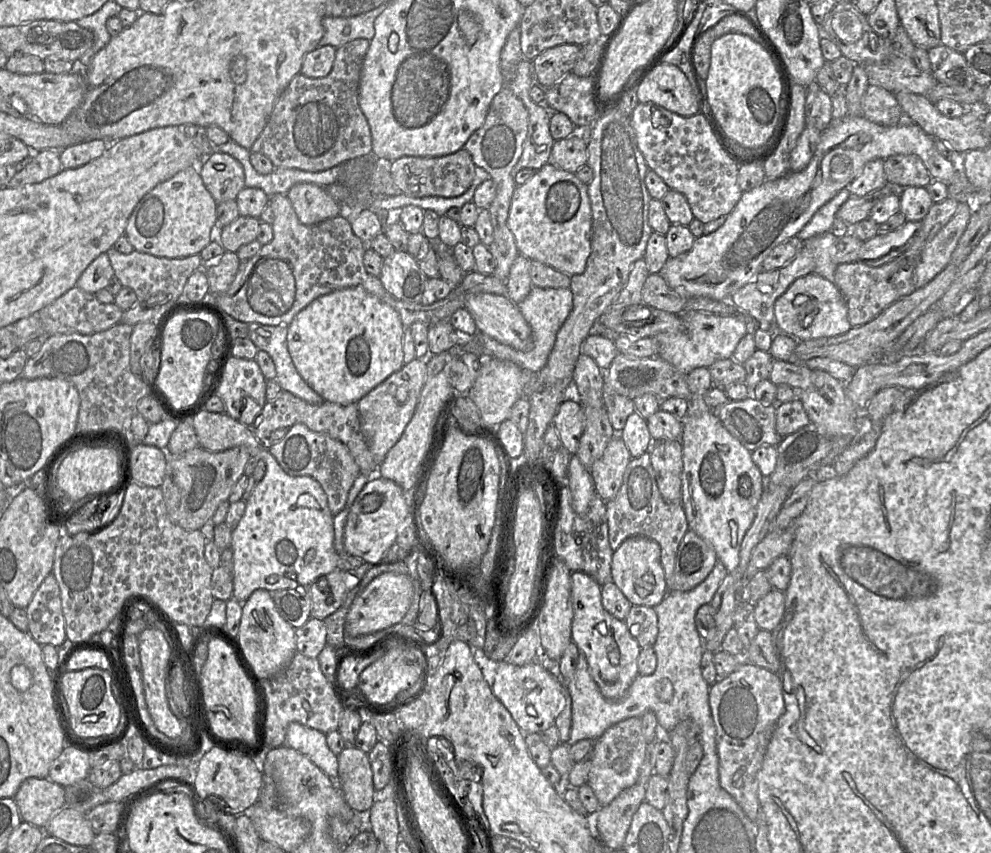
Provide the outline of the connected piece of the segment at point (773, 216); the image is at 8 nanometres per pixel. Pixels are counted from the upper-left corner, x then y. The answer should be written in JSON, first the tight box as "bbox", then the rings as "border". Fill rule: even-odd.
{"bbox":[660,115,961,300],"border":[[[847,115],[845,118],[841,120],[831,120],[829,126],[821,132],[820,140],[815,150],[813,157],[811,158],[809,164],[801,171],[798,172],[790,172],[784,175],[781,178],[775,180],[765,180],[760,186],[753,188],[749,191],[744,191],[742,196],[734,209],[727,215],[727,218],[724,224],[719,227],[714,232],[708,235],[702,235],[700,237],[695,238],[695,241],[692,245],[692,248],[677,256],[677,257],[669,257],[666,264],[662,268],[660,274],[665,279],[667,284],[670,288],[672,288],[675,292],[685,298],[692,298],[692,297],[708,297],[714,300],[729,300],[731,295],[739,290],[741,287],[746,285],[750,282],[757,274],[763,271],[762,263],[764,259],[769,255],[769,253],[780,243],[784,242],[785,240],[796,236],[802,228],[809,222],[812,216],[821,208],[824,204],[830,201],[837,193],[839,193],[842,189],[846,188],[860,173],[862,172],[864,166],[876,159],[885,160],[888,157],[903,154],[903,155],[917,155],[925,166],[927,167],[931,177],[933,180],[940,180],[948,184],[948,186],[953,183],[954,180],[957,179],[957,175],[961,174],[959,165],[957,163],[953,163],[950,159],[942,156],[936,148],[935,139],[928,135],[923,129],[921,129],[915,123],[910,121],[905,121],[900,125],[886,127],[881,126],[876,123],[873,123],[867,120],[863,115],[860,116],[850,116]]]}

